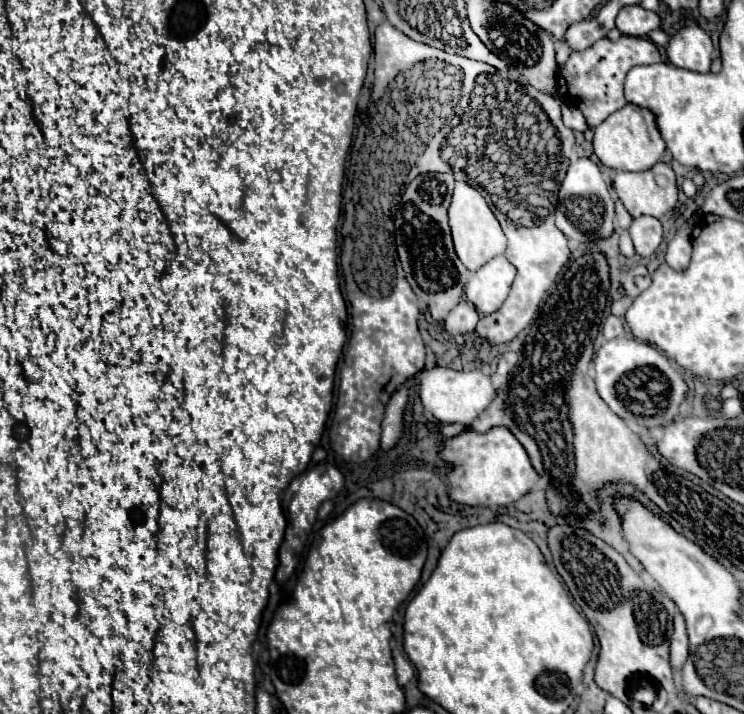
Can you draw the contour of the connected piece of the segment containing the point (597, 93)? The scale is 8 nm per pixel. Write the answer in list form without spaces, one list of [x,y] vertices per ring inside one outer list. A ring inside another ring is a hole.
[[[622,35],[618,41],[610,41],[602,37],[598,43],[588,47],[586,51],[572,53],[564,67],[558,73],[558,95],[568,103],[576,105],[590,127],[600,125],[608,115],[622,109],[626,105],[624,99],[624,77],[634,65],[658,63],[660,51],[648,37],[630,37]]]

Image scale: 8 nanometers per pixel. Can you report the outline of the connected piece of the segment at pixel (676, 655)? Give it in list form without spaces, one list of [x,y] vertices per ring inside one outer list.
[[[678,613],[674,615],[674,631],[672,633],[672,645],[670,645],[670,665],[674,669],[682,667],[689,655],[689,639],[684,625],[684,617]]]

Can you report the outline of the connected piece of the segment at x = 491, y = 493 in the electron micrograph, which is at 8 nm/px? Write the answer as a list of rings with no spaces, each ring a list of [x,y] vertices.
[[[466,427],[460,435],[446,439],[438,455],[452,465],[452,471],[448,471],[448,497],[462,505],[506,507],[522,499],[538,483],[538,473],[526,449],[508,427],[492,427],[486,433],[476,433]]]

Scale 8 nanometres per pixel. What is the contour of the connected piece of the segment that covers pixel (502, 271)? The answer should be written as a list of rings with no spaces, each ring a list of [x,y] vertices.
[[[498,255],[484,263],[476,273],[472,273],[464,289],[466,299],[474,303],[480,313],[490,315],[498,311],[508,297],[514,277],[516,267],[504,255]]]

